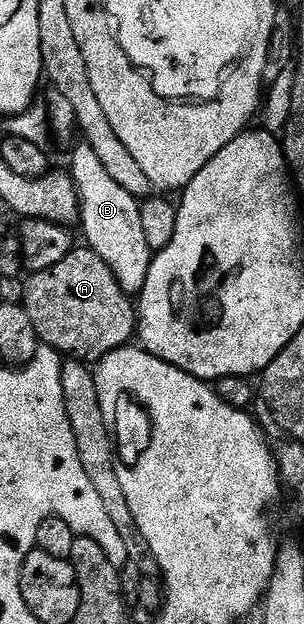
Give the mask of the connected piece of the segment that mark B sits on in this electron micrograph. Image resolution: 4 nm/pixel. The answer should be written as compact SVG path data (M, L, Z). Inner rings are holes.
M81 143L74 151L71 176L79 200L79 223L85 227L88 248L99 255L107 267L111 267L115 279L126 293L140 294L148 281L149 268L155 256L155 250L147 243L147 235L143 231L141 201L133 197L131 191L123 191L123 187L111 179L107 167L103 167L99 155L88 143Z

